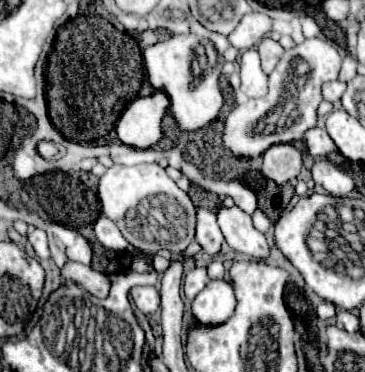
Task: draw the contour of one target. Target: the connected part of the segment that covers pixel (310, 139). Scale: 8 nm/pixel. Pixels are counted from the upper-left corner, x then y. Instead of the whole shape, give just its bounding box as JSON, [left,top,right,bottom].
[305,128,339,158]

